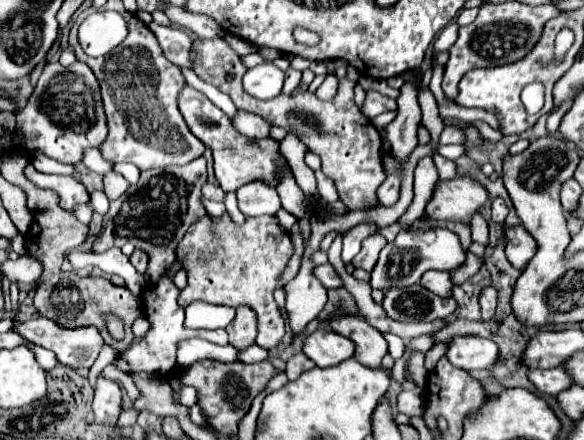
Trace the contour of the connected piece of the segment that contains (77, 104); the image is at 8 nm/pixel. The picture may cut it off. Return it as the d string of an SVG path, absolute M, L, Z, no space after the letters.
M58 61L46 63L26 109L16 119L22 151L30 155L42 153L60 163L80 163L82 151L86 147L98 147L108 133L98 81L82 61L74 61L68 67L62 67Z

